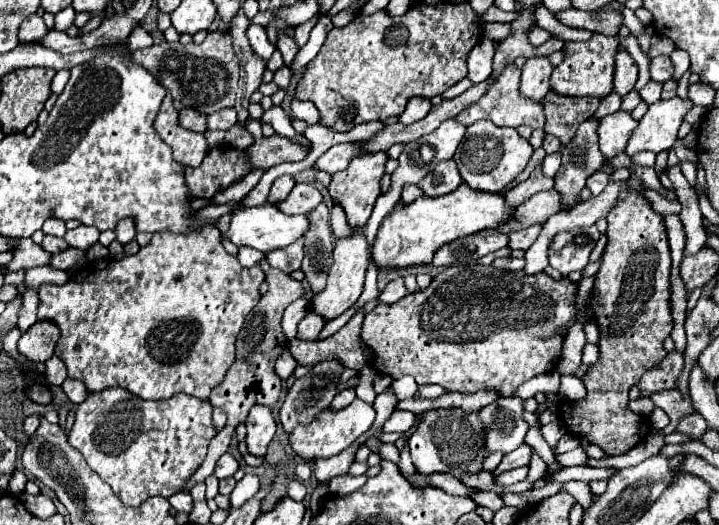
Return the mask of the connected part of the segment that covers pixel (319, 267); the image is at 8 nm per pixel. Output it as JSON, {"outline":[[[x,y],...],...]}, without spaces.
{"outline":[[[320,204],[318,208],[314,208],[314,212],[308,214],[308,220],[310,220],[310,228],[304,236],[306,256],[302,260],[302,270],[306,274],[306,282],[316,294],[326,286],[326,276],[332,256],[330,208],[326,204]]]}

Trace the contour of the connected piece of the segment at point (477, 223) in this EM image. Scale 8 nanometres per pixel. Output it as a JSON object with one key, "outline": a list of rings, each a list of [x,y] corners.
{"outline":[[[460,184],[454,192],[440,196],[440,198],[418,198],[412,204],[406,204],[404,208],[392,210],[376,236],[372,258],[378,264],[378,268],[386,270],[398,270],[398,268],[410,268],[410,266],[424,266],[432,262],[434,252],[456,238],[470,236],[482,230],[498,228],[506,224],[514,216],[514,208],[506,206],[504,194],[488,194],[472,190],[468,184]]]}

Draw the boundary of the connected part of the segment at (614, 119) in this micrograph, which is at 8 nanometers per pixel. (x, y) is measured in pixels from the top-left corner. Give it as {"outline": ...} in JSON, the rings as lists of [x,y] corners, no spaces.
{"outline":[[[618,110],[598,120],[598,138],[600,138],[600,152],[606,158],[622,154],[632,130],[636,128],[636,120],[626,110]]]}

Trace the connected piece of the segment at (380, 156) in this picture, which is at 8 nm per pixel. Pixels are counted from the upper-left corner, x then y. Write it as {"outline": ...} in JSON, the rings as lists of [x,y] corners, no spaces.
{"outline":[[[376,152],[376,154],[358,154],[354,160],[350,160],[348,168],[342,172],[336,172],[328,184],[328,194],[332,198],[334,204],[340,204],[346,212],[346,220],[350,224],[350,228],[362,228],[368,218],[370,212],[374,208],[376,198],[380,196],[380,178],[384,174],[384,164],[386,164],[388,156],[386,152]]]}

